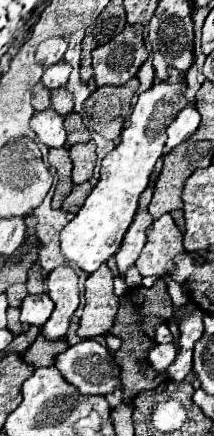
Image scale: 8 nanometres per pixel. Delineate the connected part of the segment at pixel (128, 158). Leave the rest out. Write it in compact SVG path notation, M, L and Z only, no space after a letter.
M171 70L171 78L153 84L139 96L131 120L121 134L119 146L101 162L101 178L97 186L87 196L77 216L61 232L61 252L71 266L91 274L119 250L123 236L137 212L139 196L147 188L157 160L163 156L163 146L167 140L165 130L175 120L179 110L187 106L185 90L187 84L183 80L183 74Z

